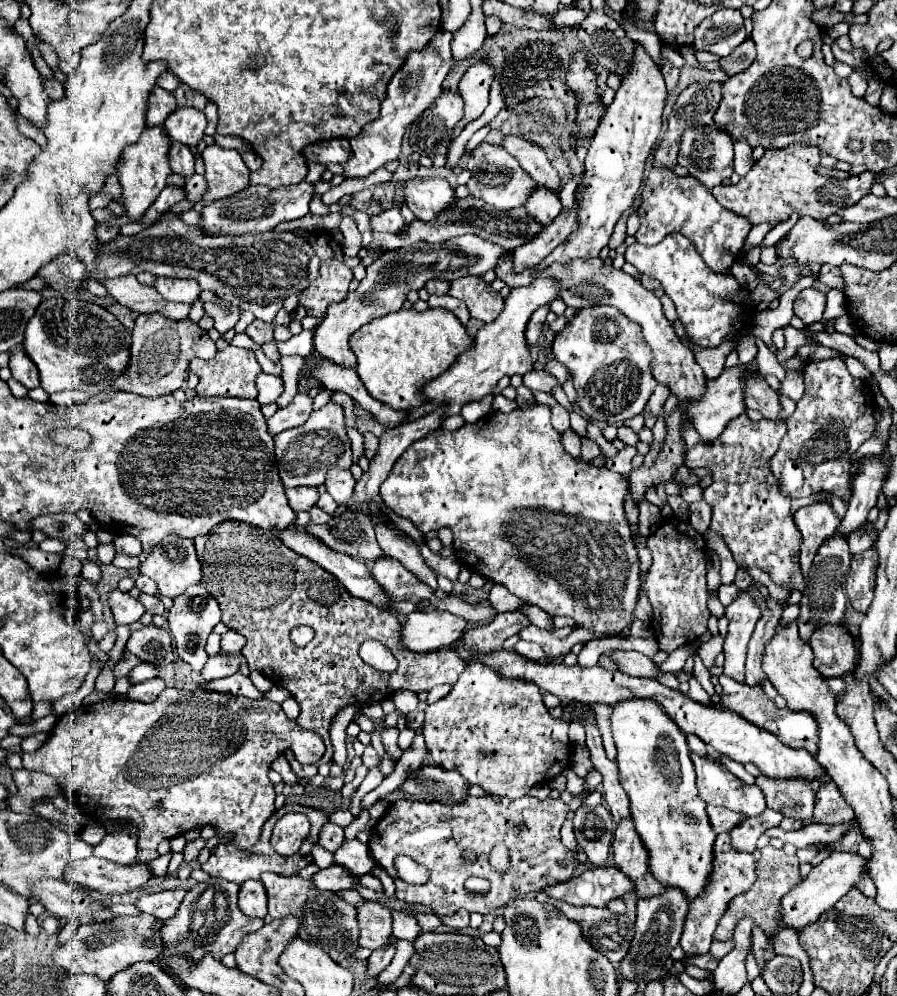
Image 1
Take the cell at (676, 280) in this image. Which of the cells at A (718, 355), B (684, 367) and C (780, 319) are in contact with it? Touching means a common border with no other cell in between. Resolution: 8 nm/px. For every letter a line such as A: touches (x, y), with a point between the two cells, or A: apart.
A: touches (719, 344)
B: touches (688, 345)
C: touches (751, 321)

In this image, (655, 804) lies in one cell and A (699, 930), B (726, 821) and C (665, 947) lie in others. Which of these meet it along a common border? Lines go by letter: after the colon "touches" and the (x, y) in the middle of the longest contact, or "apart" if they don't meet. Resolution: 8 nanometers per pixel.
A: touches (711, 870)
B: touches (709, 821)
C: touches (680, 890)

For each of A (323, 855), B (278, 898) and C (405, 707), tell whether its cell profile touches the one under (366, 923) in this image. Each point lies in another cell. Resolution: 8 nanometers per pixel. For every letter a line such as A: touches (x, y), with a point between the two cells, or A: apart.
A: apart
B: touches (357, 927)
C: apart

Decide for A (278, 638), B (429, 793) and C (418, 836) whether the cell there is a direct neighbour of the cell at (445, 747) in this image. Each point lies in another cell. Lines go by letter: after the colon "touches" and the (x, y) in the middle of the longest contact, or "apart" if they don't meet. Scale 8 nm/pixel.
A: touches (459, 674)
B: touches (455, 771)
C: touches (507, 797)

